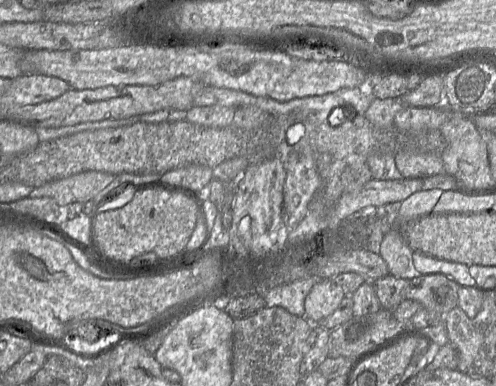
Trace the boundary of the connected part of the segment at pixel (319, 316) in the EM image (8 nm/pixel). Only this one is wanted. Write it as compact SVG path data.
M332 279L319 280L305 298L305 318L318 324L338 308L344 297L344 291Z

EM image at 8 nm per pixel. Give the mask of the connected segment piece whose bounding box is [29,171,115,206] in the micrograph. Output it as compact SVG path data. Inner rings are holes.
M84 171L34 187L29 197L50 197L59 206L68 206L74 202L85 203L104 190L114 177L106 172Z

